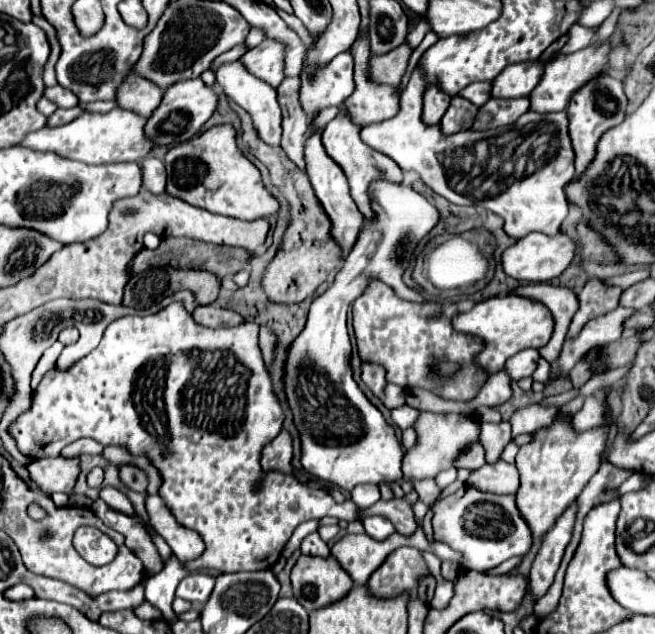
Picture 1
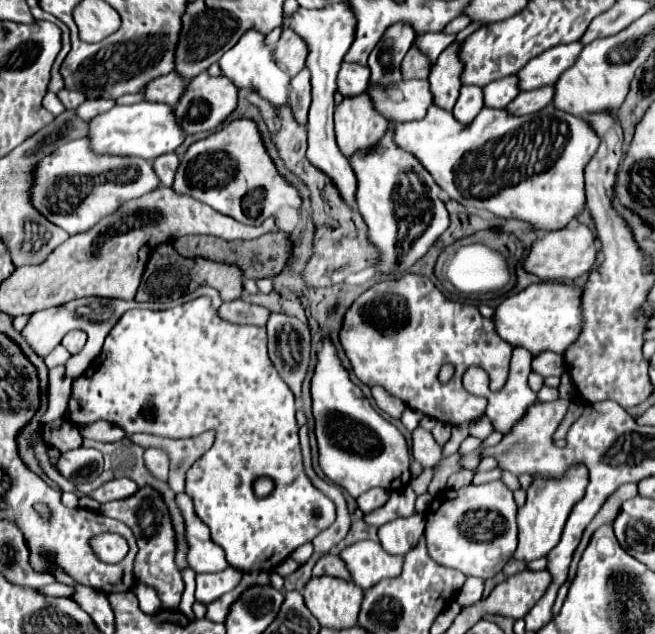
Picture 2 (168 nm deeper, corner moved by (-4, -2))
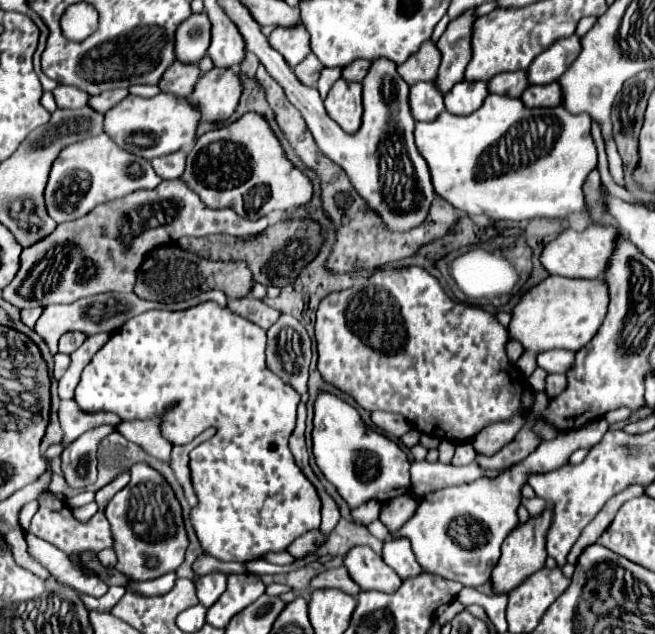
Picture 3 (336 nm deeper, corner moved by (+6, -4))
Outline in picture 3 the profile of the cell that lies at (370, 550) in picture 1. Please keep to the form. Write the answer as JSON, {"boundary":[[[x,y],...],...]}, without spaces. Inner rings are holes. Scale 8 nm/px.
{"boundary":[[[370,547],[350,549],[344,559],[344,565],[362,591],[396,593],[402,585],[402,579]]]}

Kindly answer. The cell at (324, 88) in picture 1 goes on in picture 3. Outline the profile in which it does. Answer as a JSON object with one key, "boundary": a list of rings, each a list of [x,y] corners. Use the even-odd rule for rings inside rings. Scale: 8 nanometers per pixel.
{"boundary":[[[358,59],[358,61],[354,61],[354,63],[350,63],[350,65],[346,65],[346,67],[342,69],[342,77],[344,77],[346,81],[362,81],[362,79],[366,77],[370,65],[372,65],[372,61]]]}

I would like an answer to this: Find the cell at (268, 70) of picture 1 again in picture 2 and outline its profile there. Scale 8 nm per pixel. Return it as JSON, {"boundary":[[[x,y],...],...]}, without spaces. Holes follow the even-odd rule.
{"boundary":[[[284,29],[276,47],[274,47],[276,63],[280,67],[288,69],[288,75],[294,77],[296,73],[300,73],[304,69],[306,55],[308,55],[306,43],[292,29]]]}

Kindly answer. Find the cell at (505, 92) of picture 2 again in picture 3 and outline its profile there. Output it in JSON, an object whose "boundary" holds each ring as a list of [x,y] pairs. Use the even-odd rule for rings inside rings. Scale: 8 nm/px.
{"boundary":[[[514,71],[514,73],[498,73],[490,79],[490,93],[508,95],[508,97],[520,97],[524,89],[528,87],[528,71]]]}

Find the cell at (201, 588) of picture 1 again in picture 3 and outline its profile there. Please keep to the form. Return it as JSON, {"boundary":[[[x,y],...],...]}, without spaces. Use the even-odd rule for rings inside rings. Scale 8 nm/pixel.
{"boundary":[[[210,573],[198,579],[196,583],[198,589],[198,599],[200,603],[208,609],[218,601],[218,597],[226,591],[226,577],[222,573]]]}

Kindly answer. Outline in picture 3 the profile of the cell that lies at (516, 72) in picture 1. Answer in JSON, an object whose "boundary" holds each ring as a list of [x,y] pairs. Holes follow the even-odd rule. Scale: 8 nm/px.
{"boundary":[[[570,35],[564,39],[558,39],[550,49],[540,53],[532,65],[528,67],[528,79],[530,85],[548,85],[552,81],[558,81],[562,73],[572,65],[572,61],[580,53],[580,37]]]}

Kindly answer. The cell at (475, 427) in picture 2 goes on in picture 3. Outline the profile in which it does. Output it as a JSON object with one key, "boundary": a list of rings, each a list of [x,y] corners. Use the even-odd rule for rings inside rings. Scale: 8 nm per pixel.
{"boundary":[[[456,443],[456,453],[452,459],[452,465],[466,465],[472,463],[476,459],[476,451],[472,447],[472,443]]]}

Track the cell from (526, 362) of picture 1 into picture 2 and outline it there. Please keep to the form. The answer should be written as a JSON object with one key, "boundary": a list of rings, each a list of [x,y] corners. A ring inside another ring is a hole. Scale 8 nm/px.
{"boundary":[[[540,353],[532,359],[532,371],[542,375],[542,377],[562,375],[564,369],[566,369],[564,357],[558,355],[558,353]]]}

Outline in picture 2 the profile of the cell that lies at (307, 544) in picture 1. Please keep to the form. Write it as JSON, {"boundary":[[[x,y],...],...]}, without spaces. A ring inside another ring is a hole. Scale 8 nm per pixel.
{"boundary":[[[330,553],[322,555],[316,561],[312,573],[316,577],[320,577],[320,575],[332,575],[332,577],[340,577],[340,579],[350,579],[350,573],[348,573],[344,561],[340,557],[336,557],[336,555],[330,555]]]}

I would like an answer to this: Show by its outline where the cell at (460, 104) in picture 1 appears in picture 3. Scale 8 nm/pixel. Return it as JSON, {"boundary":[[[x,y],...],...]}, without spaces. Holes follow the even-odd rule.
{"boundary":[[[460,81],[444,97],[446,109],[454,115],[470,115],[488,97],[486,81]]]}

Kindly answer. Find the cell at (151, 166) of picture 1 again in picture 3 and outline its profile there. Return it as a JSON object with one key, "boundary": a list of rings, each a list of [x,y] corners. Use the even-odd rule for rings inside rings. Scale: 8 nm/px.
{"boundary":[[[176,151],[176,153],[164,155],[164,157],[152,159],[150,163],[162,179],[178,179],[178,177],[182,177],[182,169],[186,167],[186,153]]]}

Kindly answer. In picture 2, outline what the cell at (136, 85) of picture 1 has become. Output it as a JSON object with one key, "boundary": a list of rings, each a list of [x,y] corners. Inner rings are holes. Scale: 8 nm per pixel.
{"boundary":[[[172,71],[168,75],[152,79],[142,89],[142,93],[144,93],[144,99],[150,103],[168,103],[172,107],[178,103],[180,95],[184,93],[184,87],[186,87],[186,81]]]}

